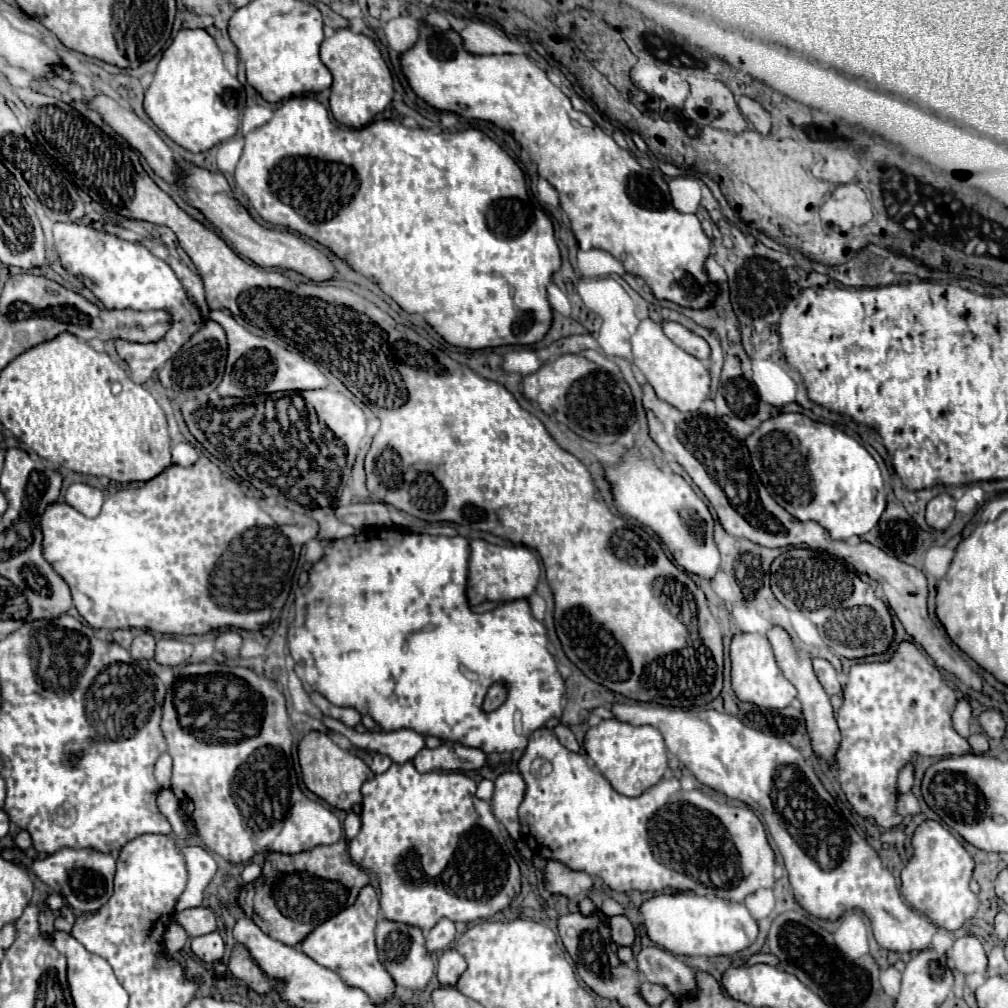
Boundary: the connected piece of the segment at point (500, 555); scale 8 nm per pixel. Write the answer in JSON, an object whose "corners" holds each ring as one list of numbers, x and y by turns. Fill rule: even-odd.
{"corners":[[482,539,470,541,469,567,468,567,468,602,470,605,480,605,488,601,516,601,526,599,534,593,538,585,540,565,531,549,523,545,508,544,498,546,486,543]]}

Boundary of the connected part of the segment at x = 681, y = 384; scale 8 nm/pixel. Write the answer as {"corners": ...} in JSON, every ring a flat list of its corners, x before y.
{"corners":[[644,319,638,325,634,339,630,339,630,343,634,343,634,365,654,387,656,395,662,401,678,407,680,411,696,411,700,403,710,395,710,373,706,365,696,357,688,355,686,351,682,351,678,345,674,345,664,335,660,323,652,319]]}

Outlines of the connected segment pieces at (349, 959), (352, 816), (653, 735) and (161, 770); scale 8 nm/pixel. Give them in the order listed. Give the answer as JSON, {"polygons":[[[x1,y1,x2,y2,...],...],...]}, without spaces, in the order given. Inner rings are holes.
{"polygons":[[[368,885,356,897,356,903,352,907,348,907,346,911,340,911,332,919,318,925,302,941,300,947,310,959,320,963,322,967,336,971,344,979,344,983,348,983,350,987,362,989,372,999,372,1003,386,1005,388,1001,398,997,398,991,396,991,398,987,396,987,392,975,388,975,388,971,384,969,384,965,378,959,378,951,376,951,376,943,374,943,378,911,380,911,378,895,376,895,374,887]],[[350,811,350,813,346,815,344,831,346,831,346,839,354,839,354,837,358,835,358,831,360,831,360,817,358,817,354,811]],[[614,717,604,719,596,727,590,727,586,731,584,749,588,757,594,761,594,765,600,769,600,773,610,781,610,785,626,797,642,795,648,787,656,785,668,769,664,739,660,731,656,731,650,725,634,727]],[[164,753,164,755,160,755,160,759,156,761,156,767,154,767,154,777,162,789,170,787,170,775,172,775,172,757,168,753]]]}

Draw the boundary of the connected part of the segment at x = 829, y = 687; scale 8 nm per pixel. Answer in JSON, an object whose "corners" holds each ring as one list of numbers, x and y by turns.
{"corners":[[814,659,812,663,814,663,814,673,816,673,820,685,824,687,824,691,828,695,838,695,842,691,842,687,840,687,840,681,838,681,834,667,826,659]]}

